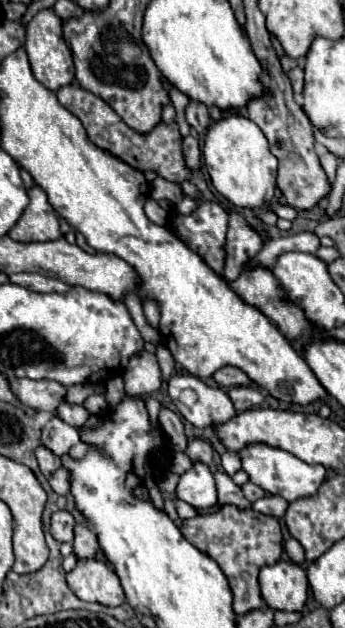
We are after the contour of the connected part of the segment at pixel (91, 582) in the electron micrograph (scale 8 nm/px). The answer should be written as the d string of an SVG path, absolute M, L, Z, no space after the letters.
M86 559L78 561L66 577L70 591L90 603L102 603L106 607L118 607L124 603L124 591L118 575L104 561Z

